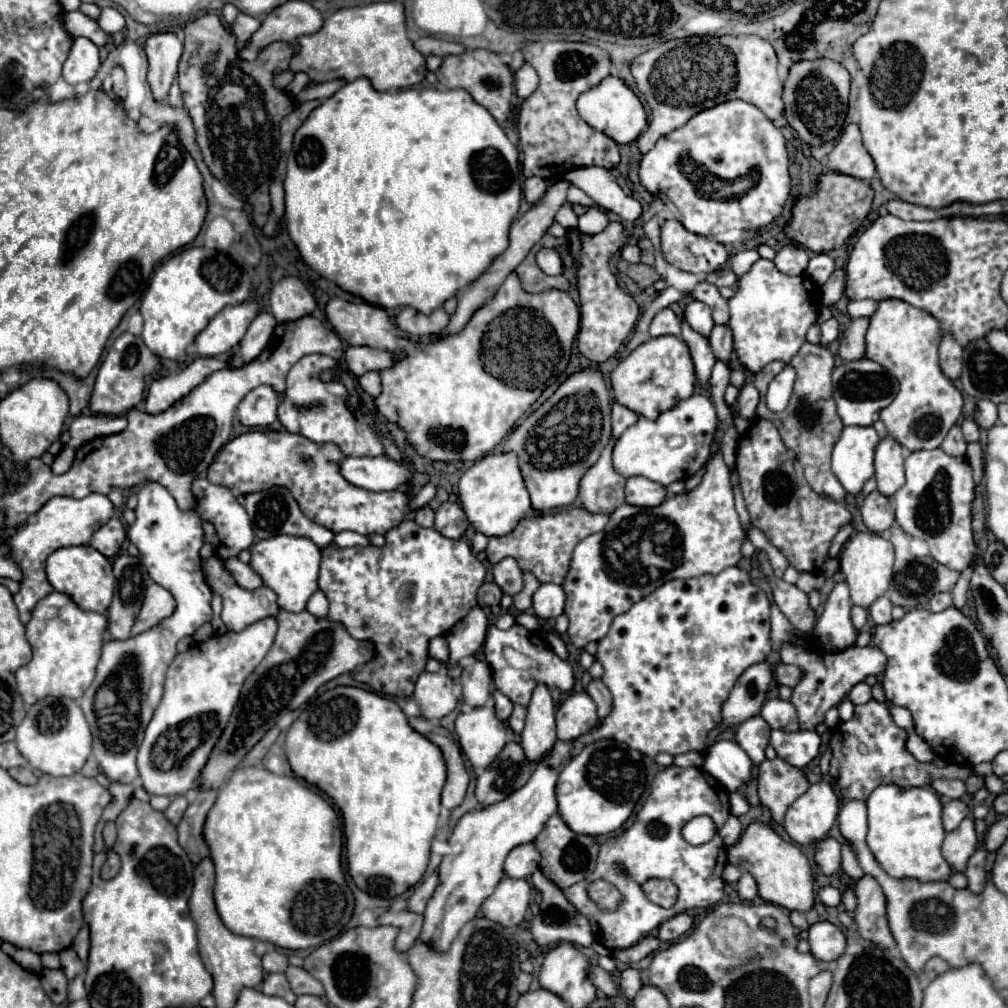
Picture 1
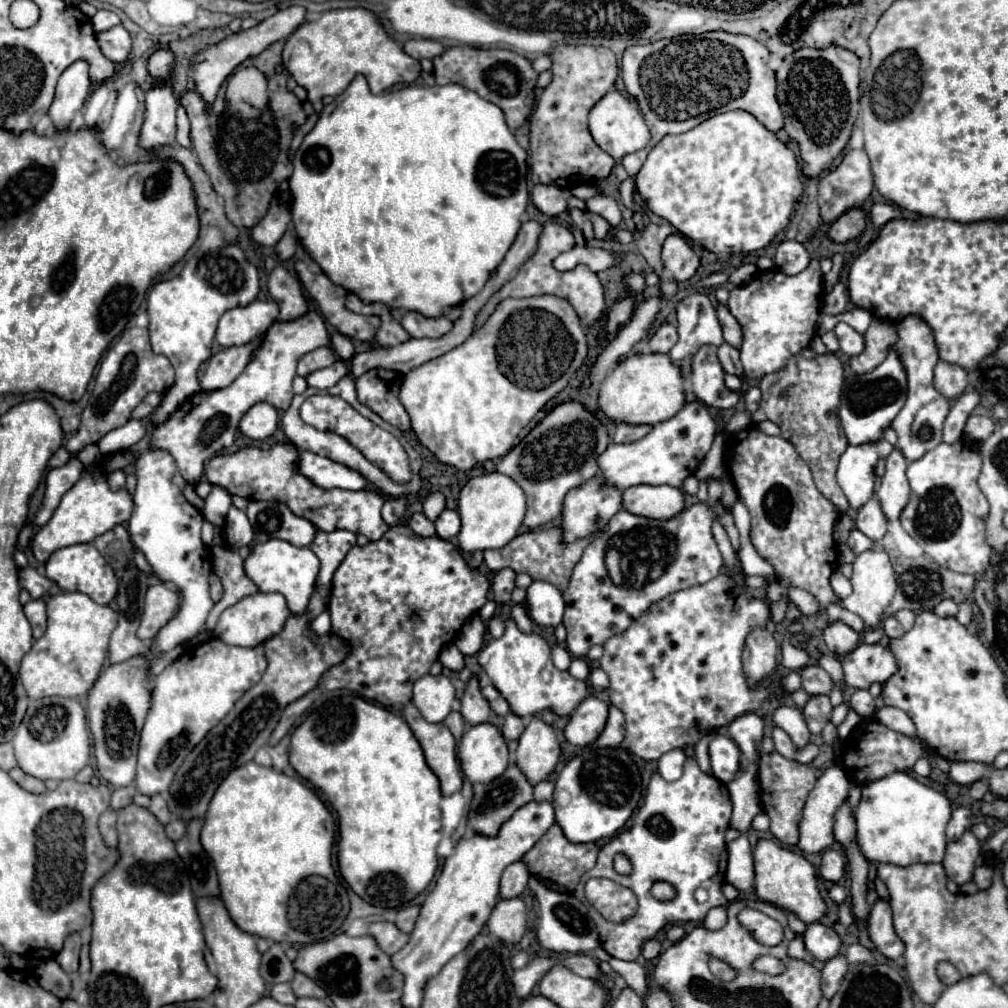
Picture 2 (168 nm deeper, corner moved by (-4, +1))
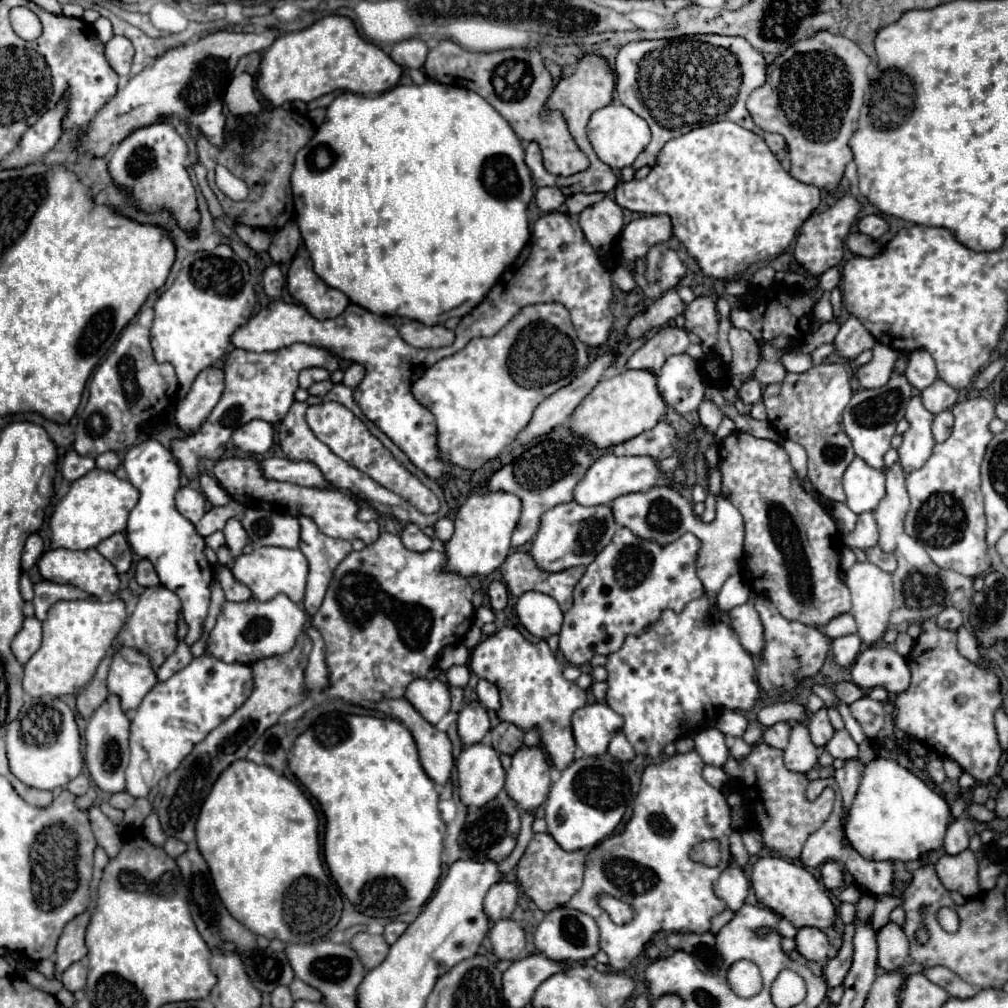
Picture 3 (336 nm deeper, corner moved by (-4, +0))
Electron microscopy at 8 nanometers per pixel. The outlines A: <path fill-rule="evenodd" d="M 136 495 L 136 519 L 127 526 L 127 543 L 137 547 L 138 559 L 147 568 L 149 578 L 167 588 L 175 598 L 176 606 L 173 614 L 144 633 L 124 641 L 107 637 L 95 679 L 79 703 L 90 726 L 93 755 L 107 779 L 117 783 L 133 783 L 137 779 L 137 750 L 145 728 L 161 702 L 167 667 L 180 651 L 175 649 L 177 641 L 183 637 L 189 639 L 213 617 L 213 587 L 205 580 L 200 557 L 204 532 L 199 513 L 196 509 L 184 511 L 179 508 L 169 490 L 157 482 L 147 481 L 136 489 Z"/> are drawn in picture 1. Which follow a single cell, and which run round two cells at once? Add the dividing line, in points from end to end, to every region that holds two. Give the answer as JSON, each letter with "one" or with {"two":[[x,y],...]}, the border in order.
{"A":"one"}

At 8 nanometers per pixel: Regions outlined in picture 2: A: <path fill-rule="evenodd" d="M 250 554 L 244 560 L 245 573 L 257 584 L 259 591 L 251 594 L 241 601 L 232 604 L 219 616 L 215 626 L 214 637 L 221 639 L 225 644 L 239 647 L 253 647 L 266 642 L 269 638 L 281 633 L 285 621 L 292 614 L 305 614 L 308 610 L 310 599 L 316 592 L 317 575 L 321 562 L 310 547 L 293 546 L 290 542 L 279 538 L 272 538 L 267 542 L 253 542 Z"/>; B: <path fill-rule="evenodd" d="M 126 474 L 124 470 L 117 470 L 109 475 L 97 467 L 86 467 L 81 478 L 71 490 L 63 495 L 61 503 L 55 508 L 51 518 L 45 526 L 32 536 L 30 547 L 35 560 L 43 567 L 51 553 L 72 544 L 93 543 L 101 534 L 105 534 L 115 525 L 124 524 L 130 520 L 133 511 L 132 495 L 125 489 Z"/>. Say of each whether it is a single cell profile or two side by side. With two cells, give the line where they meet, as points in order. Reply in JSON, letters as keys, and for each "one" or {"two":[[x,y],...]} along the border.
{"A":{"two":[[260,591],[280,593],[286,602],[286,606],[292,613]]},"B":{"two":[[106,475],[107,485],[110,489],[115,491],[121,488],[124,489]]}}

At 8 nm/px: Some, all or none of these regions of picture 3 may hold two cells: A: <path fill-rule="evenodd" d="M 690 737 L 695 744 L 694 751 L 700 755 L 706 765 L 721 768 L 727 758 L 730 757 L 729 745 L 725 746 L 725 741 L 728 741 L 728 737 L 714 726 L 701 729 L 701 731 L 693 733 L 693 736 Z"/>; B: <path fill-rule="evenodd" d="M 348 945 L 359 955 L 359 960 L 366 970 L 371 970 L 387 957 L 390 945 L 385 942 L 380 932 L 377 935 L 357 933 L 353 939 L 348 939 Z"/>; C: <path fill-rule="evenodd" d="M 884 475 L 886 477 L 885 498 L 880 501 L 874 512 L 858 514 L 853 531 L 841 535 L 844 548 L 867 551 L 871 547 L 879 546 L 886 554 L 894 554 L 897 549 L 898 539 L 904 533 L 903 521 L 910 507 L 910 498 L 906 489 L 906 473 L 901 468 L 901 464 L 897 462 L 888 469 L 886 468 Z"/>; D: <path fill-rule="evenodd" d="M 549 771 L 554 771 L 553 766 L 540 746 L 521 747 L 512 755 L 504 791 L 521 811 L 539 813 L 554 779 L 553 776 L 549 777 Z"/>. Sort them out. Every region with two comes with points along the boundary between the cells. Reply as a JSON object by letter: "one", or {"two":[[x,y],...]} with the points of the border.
{"A":"one","B":"one","C":{"two":[[874,512],[877,529],[878,545]]},"D":"one"}

